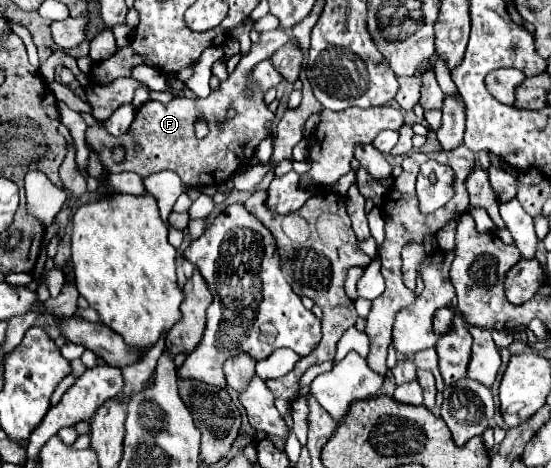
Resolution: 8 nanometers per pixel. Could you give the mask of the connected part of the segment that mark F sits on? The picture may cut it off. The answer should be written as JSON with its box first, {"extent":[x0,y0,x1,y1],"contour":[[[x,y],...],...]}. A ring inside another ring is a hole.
{"extent":[87,30,289,186],"contour":[[[271,30],[271,32],[263,32],[259,36],[259,42],[251,46],[251,52],[247,56],[243,56],[235,68],[235,72],[221,82],[217,92],[211,92],[209,98],[175,98],[169,104],[161,104],[161,102],[147,102],[141,108],[137,108],[135,120],[129,128],[127,134],[113,138],[105,128],[87,128],[87,144],[99,154],[101,162],[109,168],[109,172],[135,172],[141,178],[153,174],[153,172],[161,172],[161,170],[173,170],[181,176],[181,180],[187,186],[219,186],[223,184],[229,176],[233,176],[235,168],[239,162],[247,162],[251,160],[251,156],[255,154],[257,144],[269,136],[265,124],[269,120],[273,120],[273,112],[269,112],[269,108],[263,102],[263,96],[259,92],[253,92],[253,98],[245,98],[247,96],[247,74],[249,70],[259,64],[261,60],[267,60],[271,54],[275,54],[279,48],[283,48],[283,44],[287,44],[289,32],[283,30]],[[235,106],[237,116],[235,118],[227,118],[227,108]],[[203,116],[209,124],[211,124],[211,134],[207,134],[203,140],[195,138],[193,132],[193,124],[195,120]],[[139,144],[139,150],[135,150],[133,146]],[[115,146],[123,146],[125,148],[125,158],[123,162],[115,162],[113,160],[113,148]]]}

